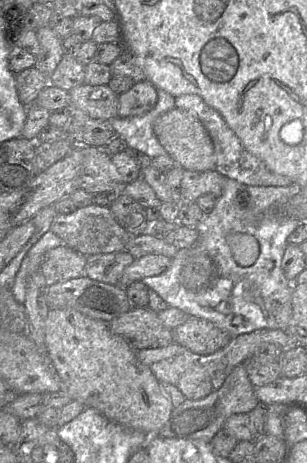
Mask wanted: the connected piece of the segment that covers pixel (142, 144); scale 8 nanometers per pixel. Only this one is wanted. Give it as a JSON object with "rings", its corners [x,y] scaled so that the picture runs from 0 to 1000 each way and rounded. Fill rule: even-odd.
{"rings":[[[511,194],[511,207],[505,231],[463,251],[352,259],[381,294],[407,302],[417,322],[489,341],[547,335],[502,289],[498,268],[521,248],[573,231],[570,210],[541,197]]]}

